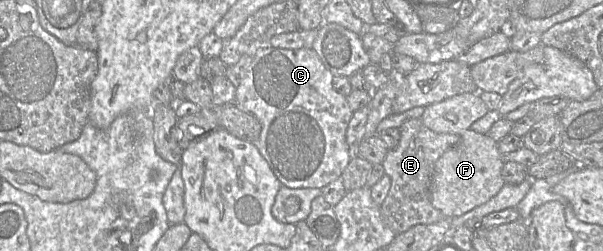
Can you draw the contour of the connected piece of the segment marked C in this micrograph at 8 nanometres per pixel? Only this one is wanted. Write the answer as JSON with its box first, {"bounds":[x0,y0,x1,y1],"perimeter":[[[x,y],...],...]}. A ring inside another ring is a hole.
{"bounds":[234,46,354,189],"perimeter":[[[271,46],[252,56],[247,75],[236,87],[234,103],[260,122],[261,133],[255,146],[283,186],[321,189],[341,177],[353,156],[346,133],[354,112],[346,96],[334,89],[333,77],[313,48],[281,49]]]}

